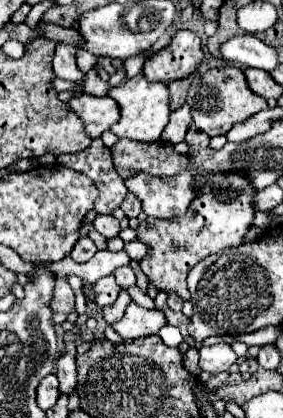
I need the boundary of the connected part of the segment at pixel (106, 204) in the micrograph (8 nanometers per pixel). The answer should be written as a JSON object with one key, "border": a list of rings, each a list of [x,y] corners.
{"border":[[[101,138],[93,140],[91,146],[77,154],[63,154],[57,157],[56,163],[71,170],[79,170],[95,180],[99,188],[99,198],[95,200],[95,210],[99,214],[111,214],[117,210],[127,194],[123,178],[117,174],[111,158],[111,150],[103,146]]]}

